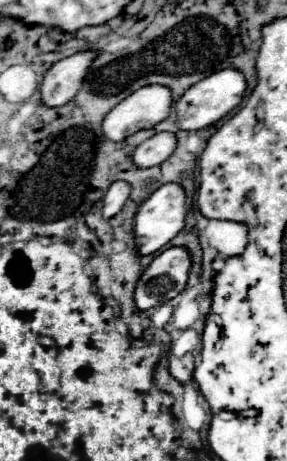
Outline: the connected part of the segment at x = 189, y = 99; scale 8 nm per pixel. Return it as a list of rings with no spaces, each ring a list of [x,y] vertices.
[[[220,70],[220,72],[214,72],[214,74],[206,76],[204,80],[196,82],[194,86],[190,86],[176,100],[174,108],[176,108],[176,116],[178,116],[178,128],[180,130],[200,130],[200,128],[206,128],[206,126],[218,122],[232,108],[236,108],[240,104],[244,92],[246,92],[246,80],[244,80],[242,72]]]

